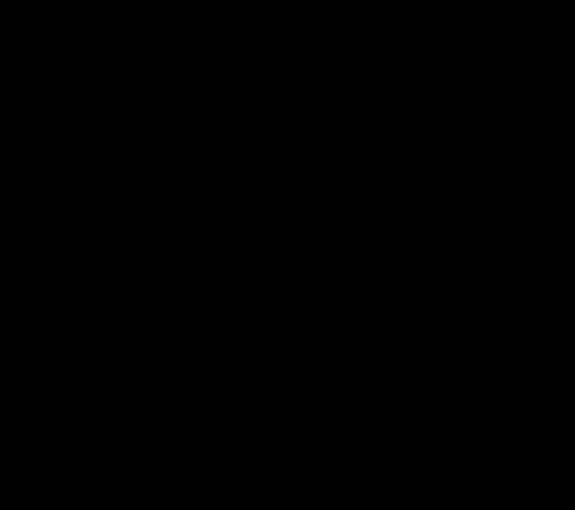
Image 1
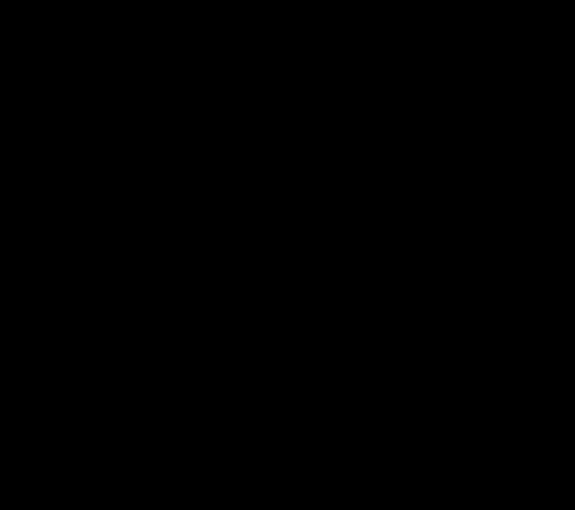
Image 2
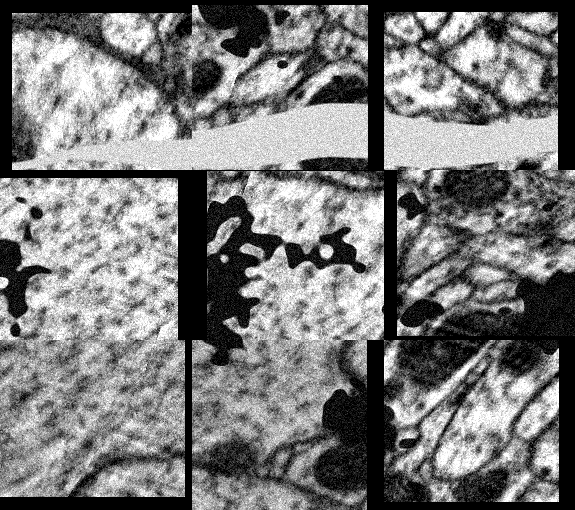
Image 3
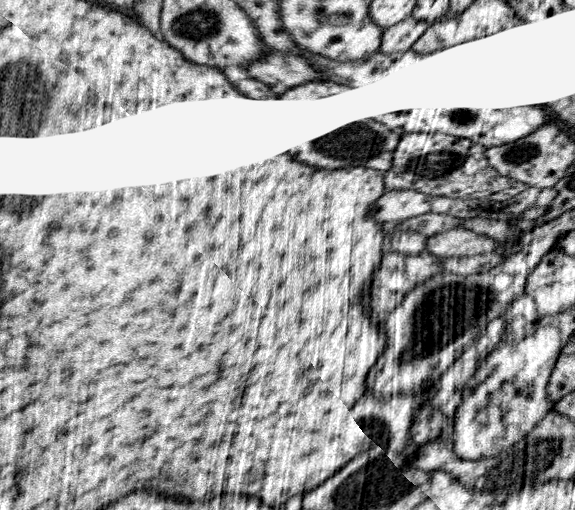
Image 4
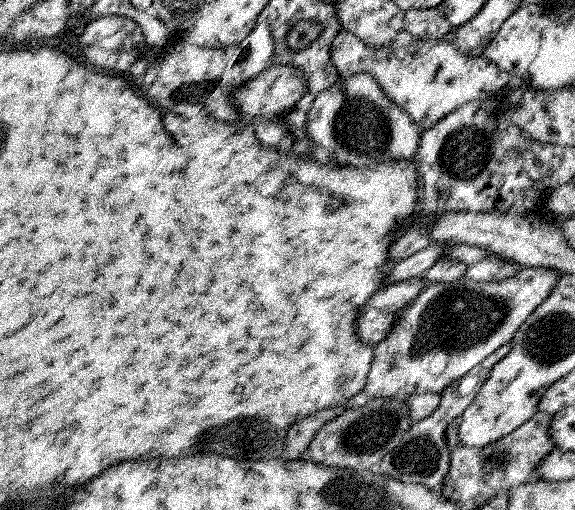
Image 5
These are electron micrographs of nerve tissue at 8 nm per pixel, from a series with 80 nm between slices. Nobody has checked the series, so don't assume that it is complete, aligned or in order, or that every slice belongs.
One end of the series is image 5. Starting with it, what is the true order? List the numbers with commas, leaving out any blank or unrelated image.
5, 3, 4

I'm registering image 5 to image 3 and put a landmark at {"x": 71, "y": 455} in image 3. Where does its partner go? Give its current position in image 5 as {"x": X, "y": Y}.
{"x": 87, "y": 416}

